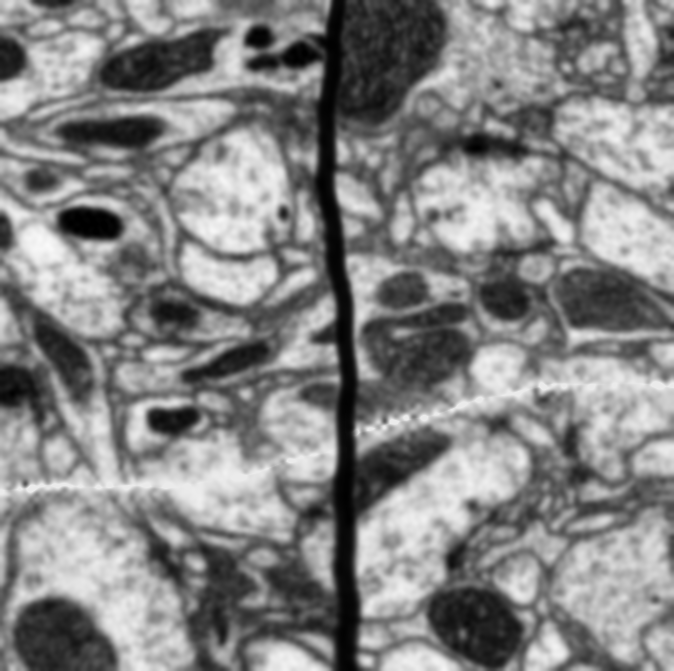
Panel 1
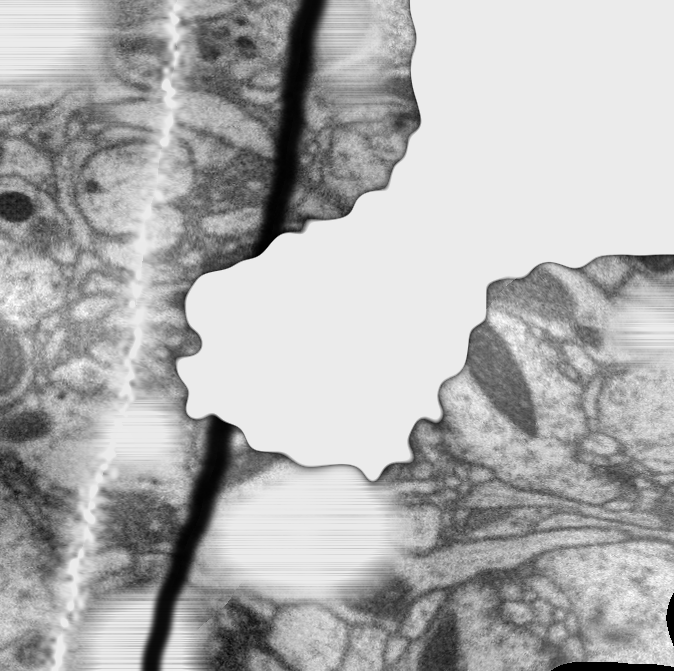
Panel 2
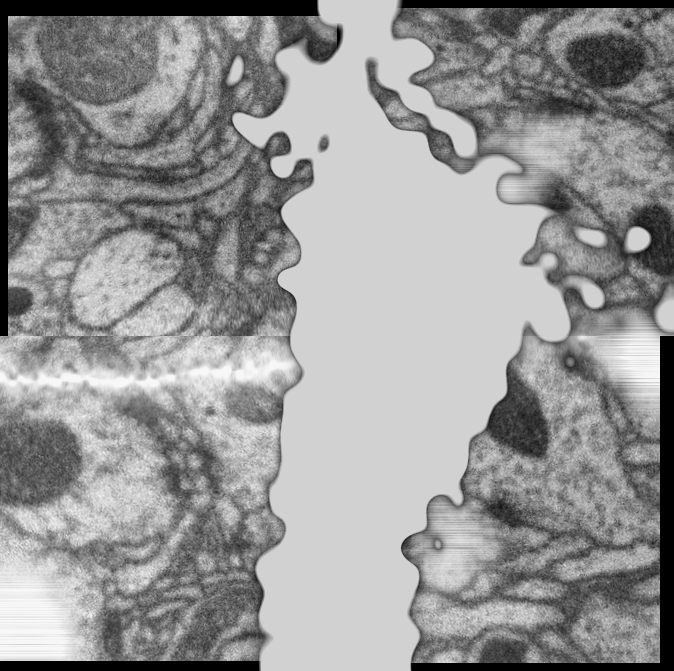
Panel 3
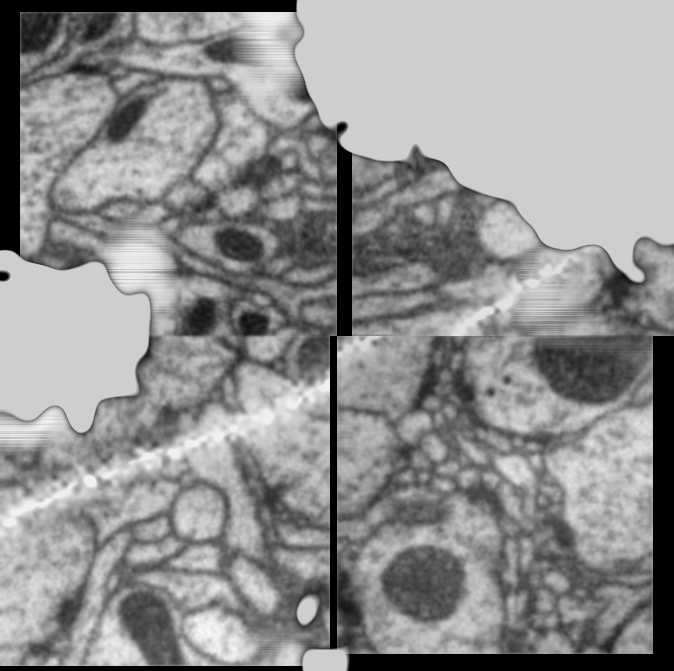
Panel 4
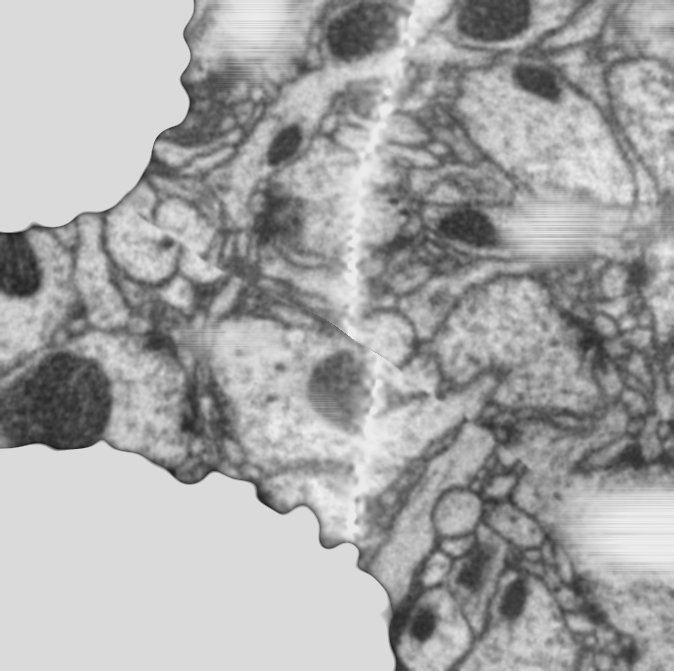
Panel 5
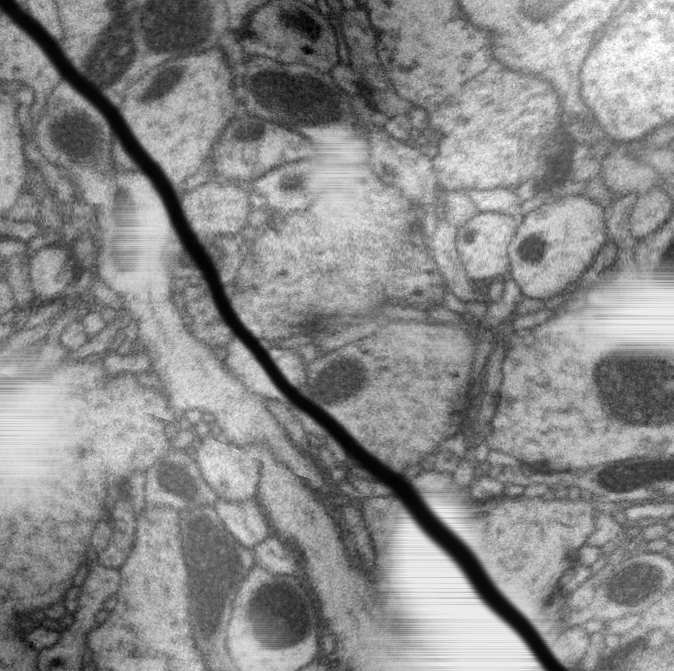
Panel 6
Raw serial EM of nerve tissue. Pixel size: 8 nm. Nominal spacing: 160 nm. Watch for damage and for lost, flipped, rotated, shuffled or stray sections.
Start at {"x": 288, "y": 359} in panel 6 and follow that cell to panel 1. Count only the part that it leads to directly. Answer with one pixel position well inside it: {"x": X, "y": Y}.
{"x": 498, "y": 364}

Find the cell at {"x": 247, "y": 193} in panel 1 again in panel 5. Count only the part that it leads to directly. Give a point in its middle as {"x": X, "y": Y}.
{"x": 143, "y": 234}

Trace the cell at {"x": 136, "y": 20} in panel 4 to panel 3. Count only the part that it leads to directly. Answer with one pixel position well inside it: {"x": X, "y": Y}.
{"x": 458, "y": 94}

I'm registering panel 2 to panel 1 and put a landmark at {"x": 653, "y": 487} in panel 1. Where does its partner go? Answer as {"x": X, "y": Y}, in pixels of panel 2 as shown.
{"x": 546, "y": 466}

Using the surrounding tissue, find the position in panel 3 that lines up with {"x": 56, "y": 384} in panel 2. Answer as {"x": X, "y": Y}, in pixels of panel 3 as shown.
{"x": 68, "y": 419}

